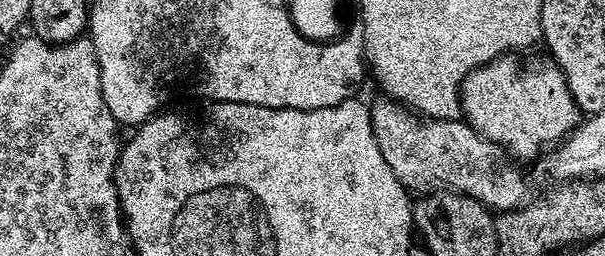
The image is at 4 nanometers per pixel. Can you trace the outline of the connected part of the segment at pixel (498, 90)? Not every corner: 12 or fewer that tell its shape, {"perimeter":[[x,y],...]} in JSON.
{"perimeter":[[502,56],[461,81],[461,114],[510,159],[583,111],[557,63]]}

